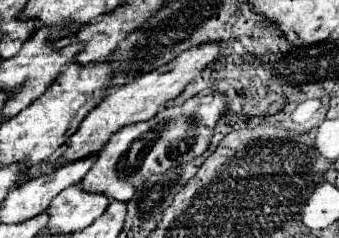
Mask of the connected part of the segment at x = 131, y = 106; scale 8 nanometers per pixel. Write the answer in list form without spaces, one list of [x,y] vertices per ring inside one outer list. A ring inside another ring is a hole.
[[[202,43],[202,45],[194,45],[186,51],[182,51],[180,55],[176,55],[170,63],[148,71],[148,73],[140,73],[132,83],[116,87],[94,111],[90,111],[84,121],[80,123],[78,131],[68,139],[68,149],[62,155],[60,163],[70,163],[70,161],[78,161],[84,159],[96,151],[100,151],[110,135],[114,135],[116,131],[120,131],[126,125],[134,125],[138,121],[148,121],[152,119],[162,107],[166,107],[172,99],[176,99],[184,87],[196,79],[210,63],[214,63],[220,57],[220,43]]]

